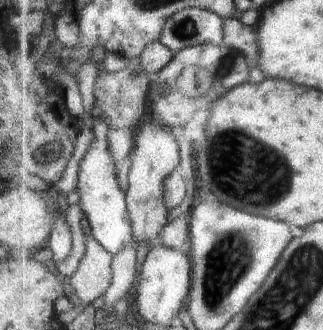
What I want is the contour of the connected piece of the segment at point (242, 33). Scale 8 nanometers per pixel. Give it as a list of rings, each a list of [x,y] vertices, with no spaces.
[[[239,17],[226,18],[226,44],[242,50],[250,60],[251,68],[260,64],[260,40],[258,27],[247,26]]]

